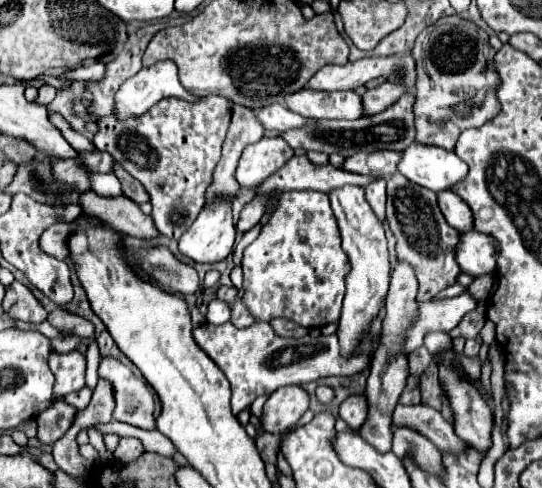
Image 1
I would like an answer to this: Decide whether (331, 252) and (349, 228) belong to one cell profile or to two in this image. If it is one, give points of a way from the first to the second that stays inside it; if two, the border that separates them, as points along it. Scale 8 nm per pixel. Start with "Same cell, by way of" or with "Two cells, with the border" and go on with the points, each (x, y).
Two cells, with the border (328, 195), (337, 220), (337, 229), (339, 229), (341, 234), (341, 247), (348, 257), (350, 267), (349, 274), (345, 279), (346, 293), (337, 323)

